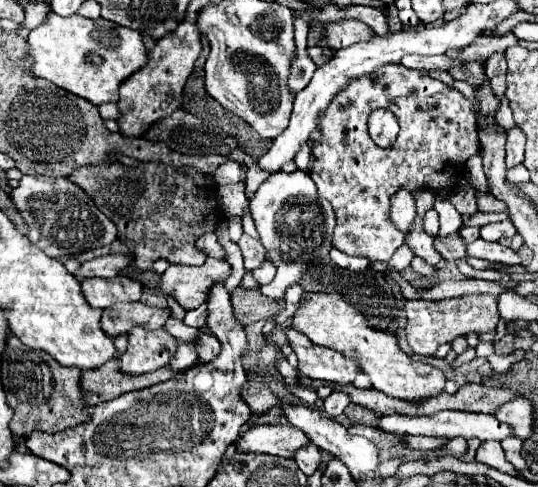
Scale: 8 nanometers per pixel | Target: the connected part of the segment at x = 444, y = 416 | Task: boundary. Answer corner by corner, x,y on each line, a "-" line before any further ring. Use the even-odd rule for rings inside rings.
443,410
437,412
435,416
403,416
403,414
391,414
391,416
379,416
377,420
377,428
385,430
385,432
393,432
393,434
421,434
421,436
435,436
435,438
455,438
461,436
465,440
471,438
479,438
481,442
487,440
497,440
503,442
505,438
513,438
515,432
511,426
499,422
493,414
475,414
475,412
457,412
457,410

